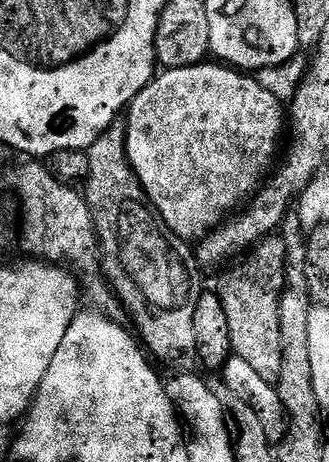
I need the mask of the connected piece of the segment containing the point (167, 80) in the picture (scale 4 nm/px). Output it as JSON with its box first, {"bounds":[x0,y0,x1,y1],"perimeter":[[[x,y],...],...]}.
{"bounds":[125,62,287,242],"perimeter":[[[202,62],[190,68],[171,68],[154,75],[152,82],[129,105],[127,109],[129,120],[127,119],[125,124],[127,158],[131,162],[133,173],[139,178],[143,190],[149,196],[149,201],[155,206],[155,210],[163,218],[163,222],[167,222],[167,226],[171,226],[171,230],[175,230],[175,234],[179,238],[190,242],[204,240],[210,232],[221,227],[262,187],[263,181],[270,175],[271,169],[278,159],[277,143],[281,140],[281,131],[284,128],[286,131],[287,128],[287,112],[286,109],[285,112],[281,109],[284,108],[282,101],[277,100],[275,95],[271,94],[271,91],[264,89],[256,78],[221,62],[209,63]]]}

